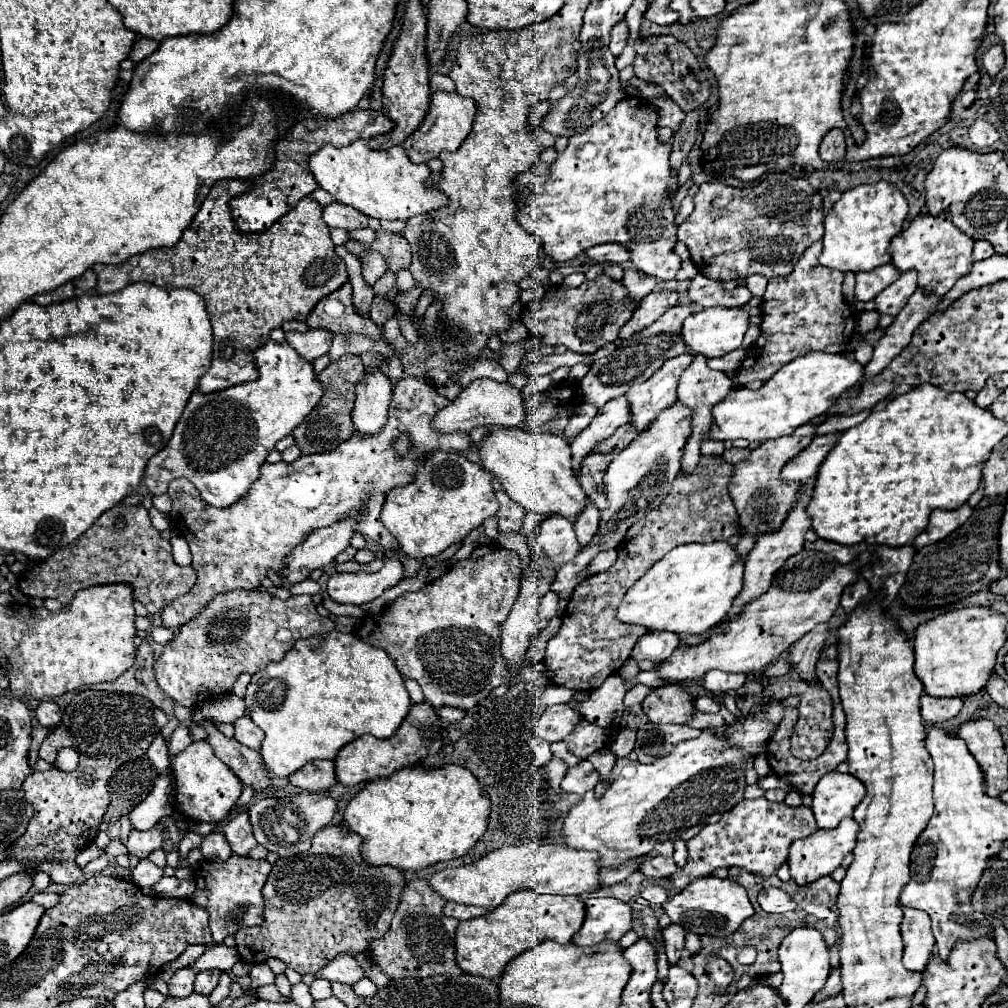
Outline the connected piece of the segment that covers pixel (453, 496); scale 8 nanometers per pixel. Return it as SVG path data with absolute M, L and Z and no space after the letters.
M439 450L439 452L433 452L431 456L427 456L421 464L423 466L417 468L415 482L407 484L405 488L393 488L387 494L387 500L381 508L381 522L397 538L399 548L415 560L423 560L427 556L441 554L451 544L461 542L471 530L481 526L483 520L487 520L489 516L493 516L499 510L499 504L495 500L495 492L491 486L493 476L485 468L469 462L463 454Z

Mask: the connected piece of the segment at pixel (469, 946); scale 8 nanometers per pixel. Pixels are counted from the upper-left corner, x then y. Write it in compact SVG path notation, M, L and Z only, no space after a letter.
M521 890L509 894L509 898L483 918L459 922L455 936L455 960L463 972L495 980L503 974L505 966L525 950L539 946L545 940L569 944L579 932L585 920L585 904L577 898L563 898L551 894L535 894L533 890Z

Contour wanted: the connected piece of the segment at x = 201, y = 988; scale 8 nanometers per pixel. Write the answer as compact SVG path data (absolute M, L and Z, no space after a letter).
M203 970L197 974L197 980L195 980L195 992L199 994L211 994L211 990L217 986L219 982L219 976L221 976L221 970Z

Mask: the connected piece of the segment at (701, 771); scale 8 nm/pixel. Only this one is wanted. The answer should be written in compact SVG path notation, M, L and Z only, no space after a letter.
M759 692L759 694L755 694L755 702L753 702L751 710L747 712L745 720L743 720L743 722L737 722L735 726L727 726L727 724L725 724L725 734L723 734L723 736L719 736L719 734L717 734L715 730L711 730L711 728L705 728L699 738L687 740L687 742L679 742L679 744L673 748L671 754L667 754L667 756L663 756L663 758L659 758L659 760L655 760L655 762L651 762L651 764L641 764L641 762L629 760L629 758L618 758L615 763L615 768L613 768L613 784L609 784L605 796L603 796L601 800L597 800L597 798L593 796L593 792L587 792L585 798L583 798L579 804L575 804L575 806L571 808L571 812L567 814L565 824L563 824L565 844L569 844L569 846L575 848L575 850L597 850L597 852L601 854L599 866L607 868L607 866L619 866L619 864L623 864L623 862L627 862L627 860L631 860L631 858L639 858L639 856L649 854L657 842L677 842L679 838L685 840L685 842L691 840L695 834L699 834L699 830L703 830L703 826L713 824L713 822L719 822L719 818L725 814L725 810L731 810L735 804L739 804L739 802L743 800L743 790L745 790L745 786L747 786L747 782L745 782L745 762L747 762L749 758L753 758L753 756L765 752L765 746L767 746L767 742L773 738L773 734L775 734L775 730L779 728L779 724L783 722L783 716L785 716L785 704L783 704L781 700L767 702L765 694Z

